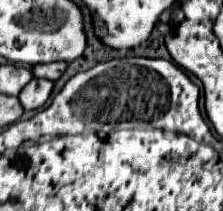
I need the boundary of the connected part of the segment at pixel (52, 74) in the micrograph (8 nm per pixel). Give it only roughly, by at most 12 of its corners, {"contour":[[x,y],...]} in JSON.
{"contour":[[66,62],[32,66],[34,78],[58,80]]}

